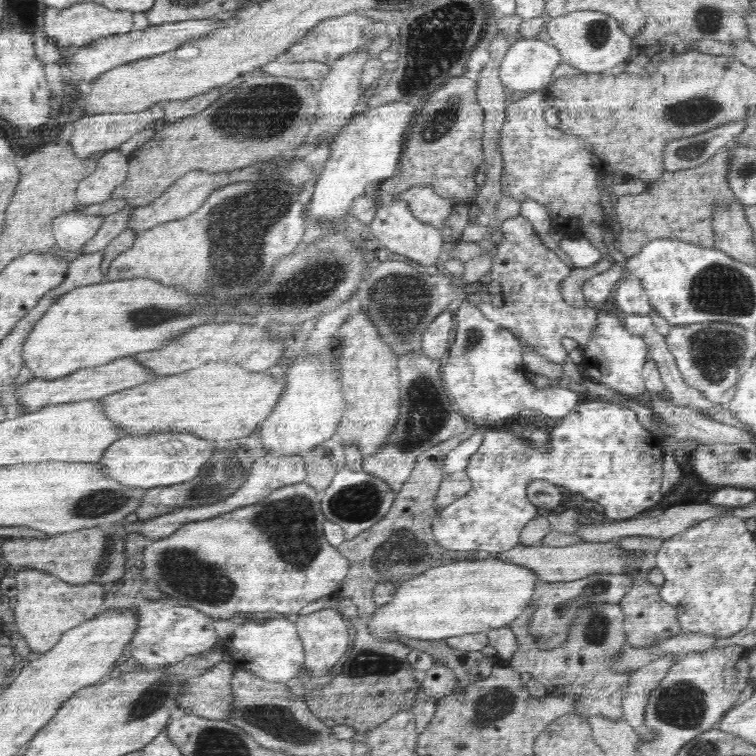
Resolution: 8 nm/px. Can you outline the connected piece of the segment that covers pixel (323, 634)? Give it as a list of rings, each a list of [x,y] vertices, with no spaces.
[[[326,608],[308,616],[299,616],[295,627],[306,654],[303,664],[304,675],[324,676],[338,664],[338,661],[345,656],[345,652],[349,649],[350,624],[346,623],[346,619],[336,611],[336,608]]]

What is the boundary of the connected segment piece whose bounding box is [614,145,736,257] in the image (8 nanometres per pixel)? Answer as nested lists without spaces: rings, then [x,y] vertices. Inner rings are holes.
[[[728,145],[720,150],[700,167],[677,172],[665,171],[640,194],[620,196],[614,206],[619,219],[615,238],[617,249],[624,256],[636,256],[648,242],[660,238],[704,244],[704,248],[708,249],[715,247],[711,213],[720,206],[731,206],[736,201],[728,184],[731,147]]]

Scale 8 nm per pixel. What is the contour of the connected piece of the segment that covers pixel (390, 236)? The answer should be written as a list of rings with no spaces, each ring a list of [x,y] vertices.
[[[394,199],[391,205],[382,206],[376,212],[376,218],[374,218],[370,230],[382,242],[382,246],[388,248],[388,252],[402,254],[404,260],[414,260],[414,262],[420,263],[423,268],[441,264],[441,253],[445,243],[440,229],[431,224],[420,222],[408,208],[407,202],[403,200]]]

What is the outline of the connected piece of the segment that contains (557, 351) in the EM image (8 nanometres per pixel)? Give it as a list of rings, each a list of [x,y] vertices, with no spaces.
[[[518,215],[502,221],[503,242],[497,246],[491,270],[484,282],[497,280],[501,285],[504,306],[499,310],[502,327],[512,331],[518,340],[526,341],[534,352],[550,360],[553,366],[560,366],[568,358],[568,351],[562,346],[563,338],[571,338],[584,346],[593,335],[597,323],[597,312],[574,312],[560,294],[560,283],[571,268],[560,261],[554,251],[542,244],[532,223]]]

